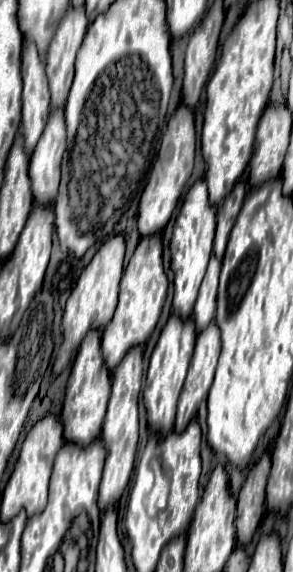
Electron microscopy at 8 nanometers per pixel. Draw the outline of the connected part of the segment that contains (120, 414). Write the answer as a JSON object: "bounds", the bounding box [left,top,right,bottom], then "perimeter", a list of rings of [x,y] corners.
{"bounds":[99,349,143,513],"perimeter":[[[131,349],[127,357],[119,363],[119,369],[113,373],[113,391],[109,399],[107,417],[103,423],[103,447],[107,451],[103,479],[99,487],[99,509],[105,513],[109,507],[117,505],[129,479],[135,469],[135,455],[137,455],[137,443],[139,443],[139,391],[141,391],[141,379],[143,379],[143,349]]]}

